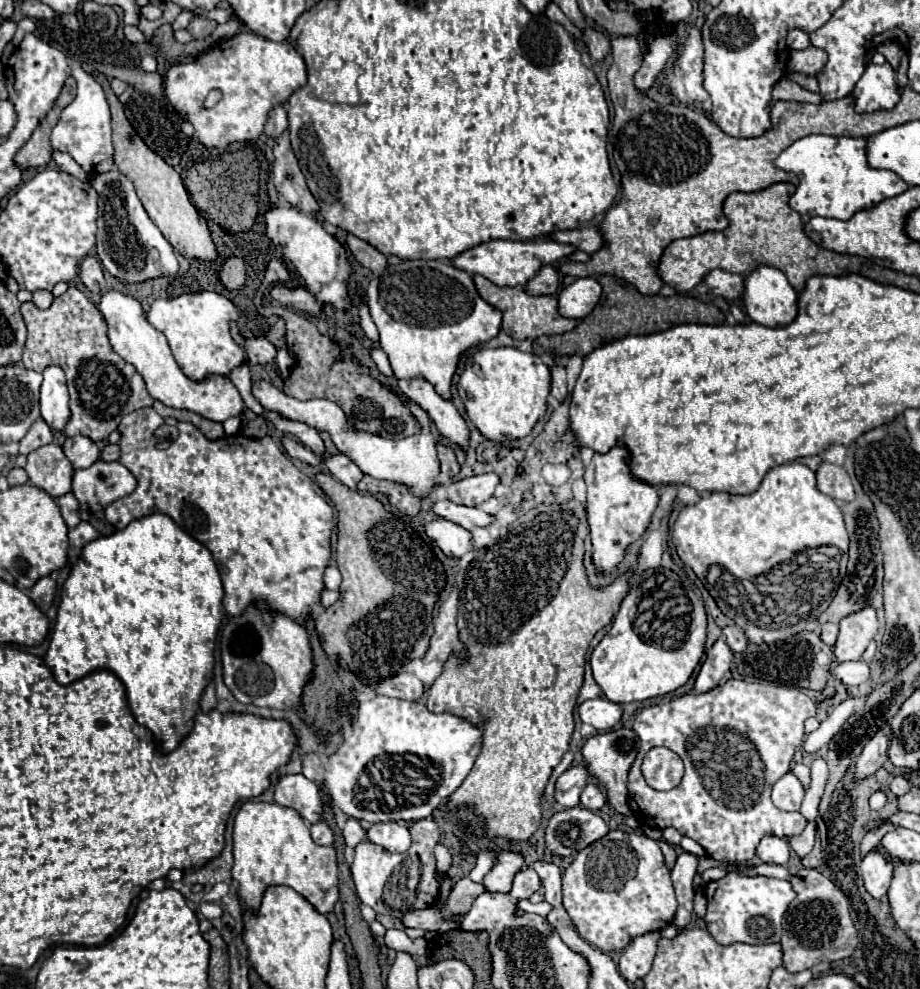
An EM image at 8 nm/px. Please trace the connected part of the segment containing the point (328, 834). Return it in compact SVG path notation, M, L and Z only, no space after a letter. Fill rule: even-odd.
M326 822L312 824L310 834L312 834L312 840L316 844L320 844L320 846L332 846L332 842L334 842L334 834L332 834L332 830L330 830L330 826Z

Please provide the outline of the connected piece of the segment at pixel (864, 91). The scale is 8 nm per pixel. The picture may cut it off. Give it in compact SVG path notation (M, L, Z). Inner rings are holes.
M868 62L850 96L854 98L854 110L860 114L894 108L900 100L900 86L894 68L888 62L880 66Z

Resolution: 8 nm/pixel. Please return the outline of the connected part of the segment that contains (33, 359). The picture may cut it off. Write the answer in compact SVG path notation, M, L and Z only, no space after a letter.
M70 286L62 296L54 298L48 310L38 310L32 302L22 304L22 316L28 326L28 340L22 362L28 370L42 372L46 366L60 366L68 380L72 418L64 430L66 436L86 434L94 442L106 440L122 420L122 416L152 406L142 376L132 364L120 358L108 342L108 326L96 304L84 290Z

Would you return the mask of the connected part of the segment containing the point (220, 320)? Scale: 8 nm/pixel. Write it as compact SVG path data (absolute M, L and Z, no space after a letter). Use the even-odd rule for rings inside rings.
M190 292L178 298L158 298L150 304L146 320L166 336L182 372L196 382L208 376L228 376L244 362L244 348L230 336L230 322L238 320L238 308L222 294Z

